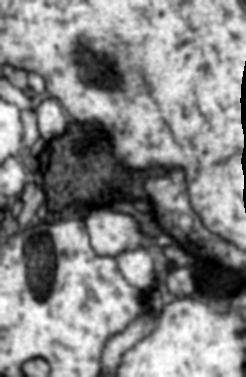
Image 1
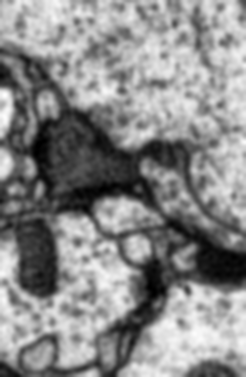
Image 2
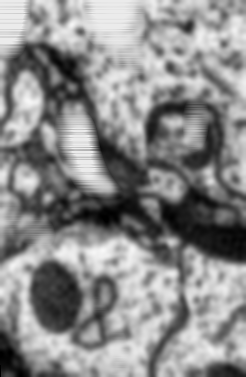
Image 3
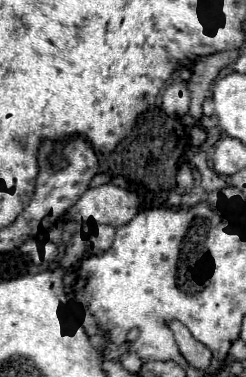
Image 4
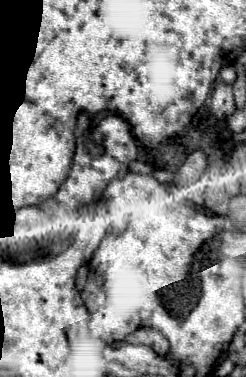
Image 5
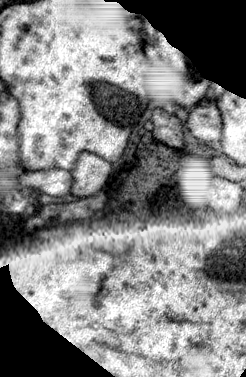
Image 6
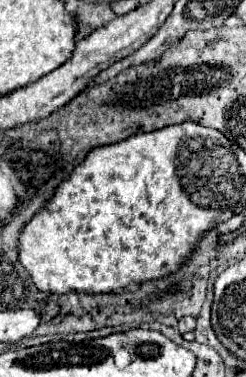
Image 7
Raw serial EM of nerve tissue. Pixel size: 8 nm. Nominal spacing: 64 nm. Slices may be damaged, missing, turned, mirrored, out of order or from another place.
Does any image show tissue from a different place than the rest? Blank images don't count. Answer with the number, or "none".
7

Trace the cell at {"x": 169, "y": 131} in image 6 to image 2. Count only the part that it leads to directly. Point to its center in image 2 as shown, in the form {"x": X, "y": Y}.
{"x": 5, "y": 209}

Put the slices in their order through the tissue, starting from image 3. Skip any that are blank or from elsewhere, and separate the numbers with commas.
3, 5, 4, 2, 1, 6

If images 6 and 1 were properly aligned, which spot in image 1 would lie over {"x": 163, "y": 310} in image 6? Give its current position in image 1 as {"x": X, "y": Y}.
{"x": 191, "y": 109}

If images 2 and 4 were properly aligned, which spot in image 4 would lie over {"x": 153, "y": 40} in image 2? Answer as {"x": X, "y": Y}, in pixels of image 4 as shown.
{"x": 80, "y": 43}

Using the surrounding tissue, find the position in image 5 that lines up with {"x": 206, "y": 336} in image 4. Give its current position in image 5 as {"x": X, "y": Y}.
{"x": 192, "y": 352}

